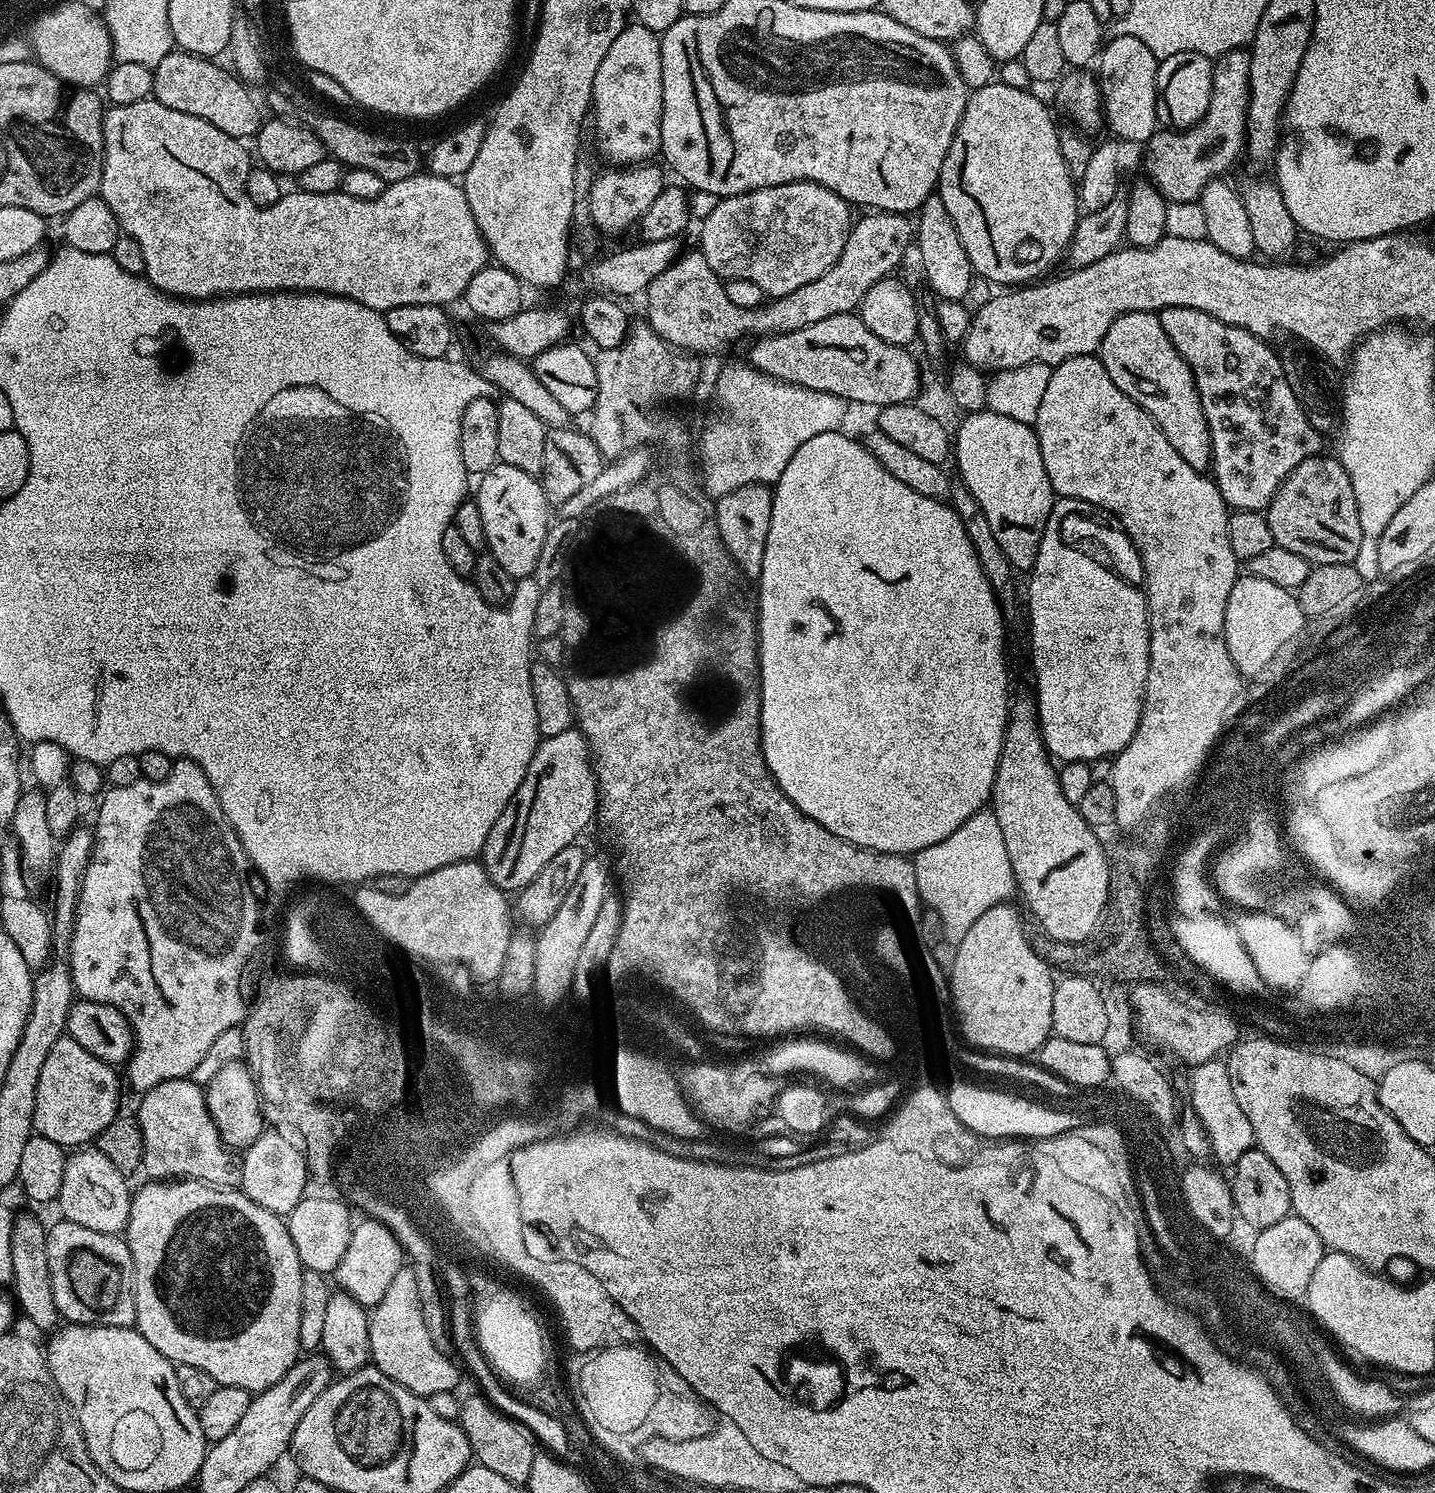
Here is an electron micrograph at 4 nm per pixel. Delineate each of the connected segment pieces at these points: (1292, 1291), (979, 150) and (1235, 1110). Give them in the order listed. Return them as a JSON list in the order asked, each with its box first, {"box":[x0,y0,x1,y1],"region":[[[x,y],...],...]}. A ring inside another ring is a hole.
[{"box":[1250,1214,1326,1302],"region":[[[1289,1214],[1282,1222],[1266,1226],[1255,1233],[1256,1241],[1252,1244],[1252,1262],[1250,1268],[1268,1292],[1280,1300],[1300,1302],[1308,1295],[1310,1278],[1318,1262],[1322,1262],[1326,1251],[1322,1238],[1314,1234],[1313,1228],[1302,1218]]]},{"box":[938,82,1078,286],"region":[[[999,82],[975,89],[966,102],[966,110],[962,114],[960,125],[954,134],[954,142],[950,142],[946,162],[942,162],[940,171],[938,195],[946,206],[946,214],[950,214],[950,218],[958,230],[958,238],[962,238],[962,246],[966,246],[966,258],[970,258],[973,273],[979,279],[981,276],[982,279],[989,280],[992,284],[1004,284],[1000,286],[1027,286],[1048,274],[1043,274],[1043,272],[1050,271],[1059,262],[1060,255],[1063,252],[1065,255],[1069,251],[1078,219],[1078,188],[1072,179],[1070,170],[1066,170],[1066,162],[1062,162],[1058,124],[1052,121],[1047,106],[1038,97],[1031,96],[1031,94],[1029,89],[1014,89]]]},{"box":[1190,1058,1255,1166],"region":[[[1217,1058],[1195,1065],[1191,1072],[1190,1096],[1193,1106],[1191,1109],[1202,1122],[1203,1128],[1207,1132],[1208,1141],[1211,1142],[1213,1159],[1217,1159],[1222,1164],[1228,1164],[1227,1166],[1234,1166],[1238,1158],[1255,1145],[1255,1140],[1253,1138],[1253,1126],[1250,1125],[1250,1120],[1246,1118],[1246,1114],[1242,1111],[1242,1106],[1238,1104],[1238,1098],[1234,1095],[1234,1088],[1230,1083],[1228,1065],[1223,1059]]]}]

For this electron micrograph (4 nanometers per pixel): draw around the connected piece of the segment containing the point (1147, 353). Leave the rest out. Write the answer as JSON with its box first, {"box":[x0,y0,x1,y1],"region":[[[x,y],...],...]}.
{"box":[1098,312,1212,472],"region":[[[1154,312],[1122,314],[1114,322],[1114,326],[1110,326],[1110,330],[1106,330],[1106,338],[1102,338],[1098,355],[1100,361],[1106,366],[1106,374],[1110,374],[1114,386],[1118,386],[1118,390],[1122,390],[1122,394],[1126,394],[1134,402],[1138,402],[1138,406],[1145,408],[1162,430],[1162,434],[1166,434],[1170,446],[1174,446],[1174,450],[1178,450],[1178,454],[1182,454],[1182,458],[1186,458],[1186,462],[1190,462],[1190,466],[1194,466],[1194,470],[1204,472],[1212,462],[1212,443],[1206,414],[1202,410],[1200,395],[1192,377],[1192,368],[1182,358],[1182,354],[1178,354],[1174,342],[1170,342],[1170,338],[1166,334],[1166,330],[1162,330],[1159,315]]]}

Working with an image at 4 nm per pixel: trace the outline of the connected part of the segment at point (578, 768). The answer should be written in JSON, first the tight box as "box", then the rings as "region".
{"box":[482,727,598,894],"region":[[[575,727],[566,729],[564,733],[553,737],[543,737],[534,750],[534,758],[530,758],[530,766],[526,770],[526,778],[522,778],[522,786],[514,794],[514,798],[498,814],[498,822],[490,830],[484,843],[482,863],[492,884],[503,888],[505,893],[512,894],[525,888],[538,878],[542,866],[554,858],[554,854],[566,850],[566,846],[577,843],[580,832],[588,828],[591,820],[598,816],[598,793],[596,790],[596,769],[588,750],[588,742]]]}

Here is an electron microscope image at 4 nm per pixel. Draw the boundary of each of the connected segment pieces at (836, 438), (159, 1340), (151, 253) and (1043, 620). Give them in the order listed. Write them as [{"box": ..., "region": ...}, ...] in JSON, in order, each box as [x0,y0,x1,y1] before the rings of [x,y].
[{"box":[754,431,1008,854],"region":[[[843,431],[818,434],[818,438],[810,438],[810,442],[802,442],[798,450],[794,450],[794,458],[786,462],[786,470],[776,479],[772,488],[772,509],[770,510],[770,528],[766,530],[766,550],[762,554],[762,566],[758,583],[760,583],[760,601],[754,604],[756,611],[756,649],[758,655],[758,687],[760,689],[760,749],[768,767],[768,773],[776,781],[776,785],[784,791],[786,798],[802,810],[814,822],[818,822],[830,834],[838,834],[840,840],[856,844],[859,848],[868,848],[871,852],[891,852],[893,854],[915,854],[926,850],[926,846],[934,846],[934,842],[942,842],[942,838],[950,838],[958,826],[962,826],[975,812],[981,811],[992,799],[992,787],[996,771],[1000,765],[1000,751],[1004,745],[1004,730],[1008,727],[1008,664],[1004,661],[1004,621],[1006,616],[1001,611],[995,591],[983,573],[982,564],[978,560],[974,546],[967,537],[966,530],[959,520],[959,514],[951,503],[934,498],[926,498],[918,494],[918,490],[910,490],[906,482],[898,482],[874,454],[870,454],[859,439],[851,440],[844,436]]]},{"box":[126,1180,305,1393],"region":[[[158,1180],[144,1182],[140,1189],[131,1193],[132,1205],[128,1215],[126,1239],[136,1271],[136,1323],[137,1332],[173,1364],[198,1366],[206,1370],[210,1378],[219,1386],[238,1386],[250,1393],[265,1392],[274,1382],[278,1382],[301,1359],[302,1349],[298,1338],[298,1325],[302,1323],[302,1274],[305,1267],[294,1250],[294,1242],[288,1233],[287,1223],[276,1213],[258,1206],[243,1191],[231,1192],[231,1187],[206,1184],[202,1180]]]},{"box":[98,98,490,313],"region":[[[154,98],[130,102],[130,106],[113,104],[105,111],[104,165],[98,195],[106,202],[106,206],[110,206],[110,210],[114,210],[121,233],[134,238],[134,242],[142,246],[142,258],[146,258],[144,276],[159,292],[186,300],[214,300],[222,296],[258,292],[325,292],[331,296],[345,296],[354,302],[362,302],[362,306],[370,306],[370,310],[386,313],[398,306],[449,306],[455,300],[457,303],[463,297],[466,286],[470,286],[470,278],[474,278],[474,274],[478,274],[478,270],[490,262],[488,244],[478,230],[478,222],[474,222],[474,214],[470,214],[470,204],[466,202],[464,189],[457,181],[431,174],[417,174],[402,178],[402,182],[388,184],[376,200],[354,198],[342,190],[330,194],[291,190],[285,191],[280,200],[274,202],[274,206],[259,208],[250,202],[244,189],[250,167],[248,152],[244,147],[241,141],[235,140],[230,134],[222,134],[218,126],[210,126],[210,122],[202,118],[182,114],[182,110],[170,110],[170,106],[162,106],[162,102]]]},{"box":[1028,498,1150,762],"region":[[[1067,498],[1057,499],[1052,506],[1052,513],[1046,522],[1046,530],[1042,534],[1042,542],[1038,546],[1038,558],[1034,562],[1028,580],[1028,636],[1032,639],[1032,676],[1036,679],[1036,713],[1040,715],[1040,734],[1044,738],[1044,747],[1057,761],[1082,760],[1085,762],[1107,761],[1115,758],[1134,738],[1140,725],[1140,715],[1144,713],[1144,687],[1148,681],[1148,667],[1150,666],[1150,630],[1148,629],[1148,601],[1145,593],[1135,584],[1127,584],[1110,570],[1106,570],[1094,558],[1086,558],[1086,554],[1078,554],[1060,537],[1060,523],[1062,518],[1071,512],[1084,512],[1086,505],[1081,500]]]}]

